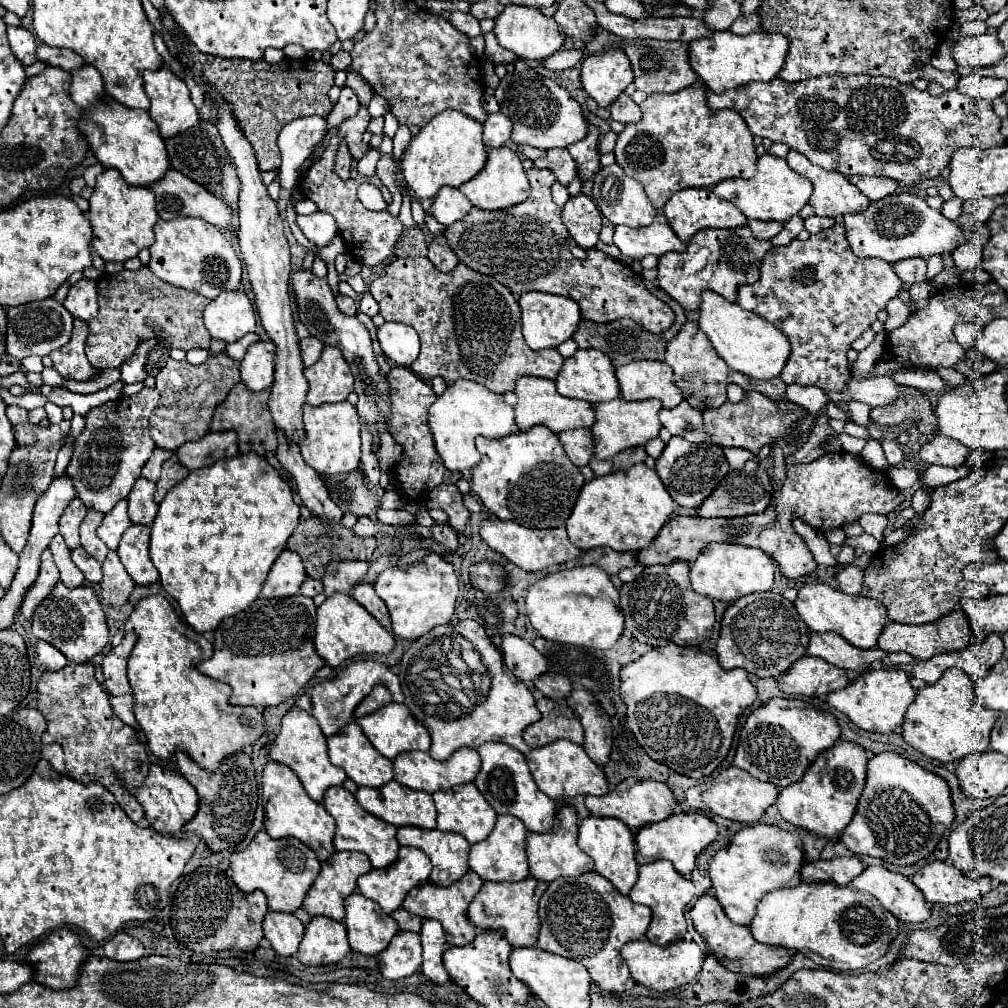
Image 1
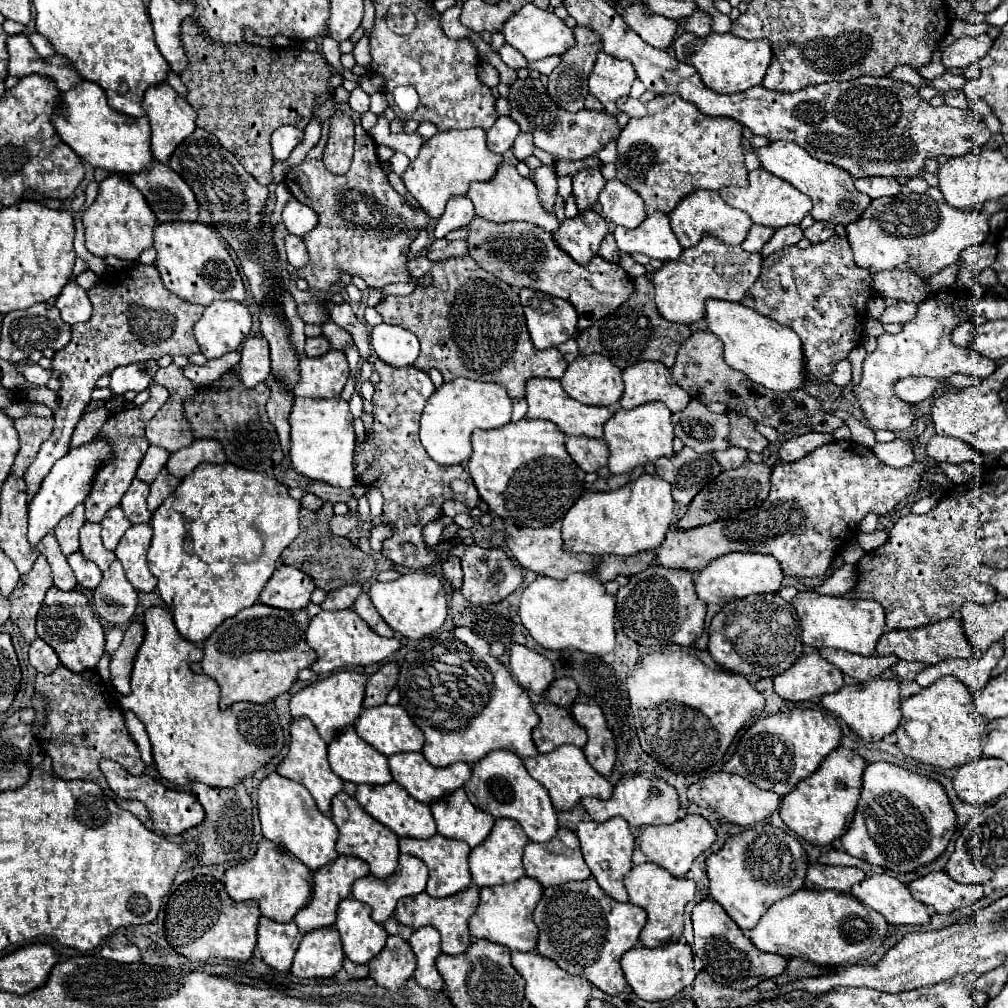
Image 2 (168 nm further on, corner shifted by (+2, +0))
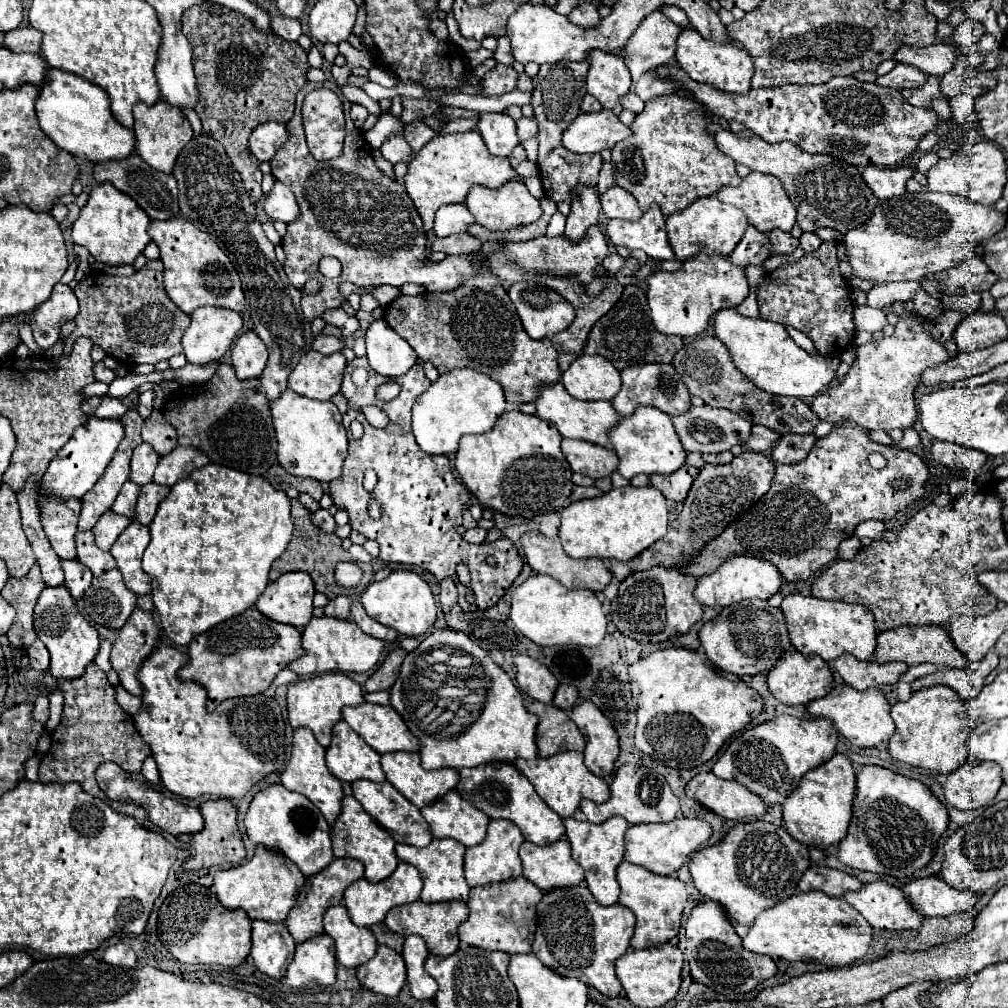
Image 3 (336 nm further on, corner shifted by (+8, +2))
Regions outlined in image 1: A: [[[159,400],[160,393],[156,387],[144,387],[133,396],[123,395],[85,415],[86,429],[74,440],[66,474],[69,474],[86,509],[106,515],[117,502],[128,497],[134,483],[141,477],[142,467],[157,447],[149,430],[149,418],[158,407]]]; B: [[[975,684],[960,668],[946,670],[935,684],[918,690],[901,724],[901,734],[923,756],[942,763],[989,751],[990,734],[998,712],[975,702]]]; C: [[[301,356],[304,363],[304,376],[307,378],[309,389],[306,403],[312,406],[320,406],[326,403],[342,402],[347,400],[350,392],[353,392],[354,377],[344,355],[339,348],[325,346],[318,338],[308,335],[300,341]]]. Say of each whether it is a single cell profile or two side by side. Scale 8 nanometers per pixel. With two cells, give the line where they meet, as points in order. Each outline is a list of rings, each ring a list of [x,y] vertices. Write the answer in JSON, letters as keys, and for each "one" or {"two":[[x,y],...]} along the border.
{"A":"one","B":"one","C":{"two":[[325,346],[319,358],[314,363],[305,367]]}}

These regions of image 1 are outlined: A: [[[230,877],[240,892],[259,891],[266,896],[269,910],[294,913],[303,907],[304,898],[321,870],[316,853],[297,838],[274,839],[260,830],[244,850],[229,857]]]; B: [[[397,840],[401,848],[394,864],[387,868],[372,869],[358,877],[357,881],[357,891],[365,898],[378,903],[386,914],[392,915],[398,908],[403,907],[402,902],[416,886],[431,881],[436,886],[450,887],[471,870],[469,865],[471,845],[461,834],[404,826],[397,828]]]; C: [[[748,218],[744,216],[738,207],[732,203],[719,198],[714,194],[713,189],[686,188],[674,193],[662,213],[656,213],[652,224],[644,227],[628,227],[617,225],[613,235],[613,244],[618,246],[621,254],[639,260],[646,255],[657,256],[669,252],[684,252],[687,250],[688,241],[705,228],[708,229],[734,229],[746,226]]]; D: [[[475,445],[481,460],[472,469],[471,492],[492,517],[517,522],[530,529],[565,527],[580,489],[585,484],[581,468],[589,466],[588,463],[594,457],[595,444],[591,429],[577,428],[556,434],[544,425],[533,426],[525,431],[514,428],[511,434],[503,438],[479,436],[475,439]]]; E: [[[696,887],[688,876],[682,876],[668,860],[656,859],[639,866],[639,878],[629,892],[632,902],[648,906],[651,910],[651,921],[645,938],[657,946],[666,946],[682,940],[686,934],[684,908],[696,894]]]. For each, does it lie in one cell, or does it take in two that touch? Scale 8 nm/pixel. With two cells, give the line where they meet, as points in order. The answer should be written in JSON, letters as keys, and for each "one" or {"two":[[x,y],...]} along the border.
{"A":"one","B":{"two":[[401,847],[417,847],[429,859],[432,866],[429,880]]},"C":{"two":[[662,212],[671,229],[686,243]]},"D":{"two":[[558,434],[557,438],[566,455],[580,469]]},"E":"one"}

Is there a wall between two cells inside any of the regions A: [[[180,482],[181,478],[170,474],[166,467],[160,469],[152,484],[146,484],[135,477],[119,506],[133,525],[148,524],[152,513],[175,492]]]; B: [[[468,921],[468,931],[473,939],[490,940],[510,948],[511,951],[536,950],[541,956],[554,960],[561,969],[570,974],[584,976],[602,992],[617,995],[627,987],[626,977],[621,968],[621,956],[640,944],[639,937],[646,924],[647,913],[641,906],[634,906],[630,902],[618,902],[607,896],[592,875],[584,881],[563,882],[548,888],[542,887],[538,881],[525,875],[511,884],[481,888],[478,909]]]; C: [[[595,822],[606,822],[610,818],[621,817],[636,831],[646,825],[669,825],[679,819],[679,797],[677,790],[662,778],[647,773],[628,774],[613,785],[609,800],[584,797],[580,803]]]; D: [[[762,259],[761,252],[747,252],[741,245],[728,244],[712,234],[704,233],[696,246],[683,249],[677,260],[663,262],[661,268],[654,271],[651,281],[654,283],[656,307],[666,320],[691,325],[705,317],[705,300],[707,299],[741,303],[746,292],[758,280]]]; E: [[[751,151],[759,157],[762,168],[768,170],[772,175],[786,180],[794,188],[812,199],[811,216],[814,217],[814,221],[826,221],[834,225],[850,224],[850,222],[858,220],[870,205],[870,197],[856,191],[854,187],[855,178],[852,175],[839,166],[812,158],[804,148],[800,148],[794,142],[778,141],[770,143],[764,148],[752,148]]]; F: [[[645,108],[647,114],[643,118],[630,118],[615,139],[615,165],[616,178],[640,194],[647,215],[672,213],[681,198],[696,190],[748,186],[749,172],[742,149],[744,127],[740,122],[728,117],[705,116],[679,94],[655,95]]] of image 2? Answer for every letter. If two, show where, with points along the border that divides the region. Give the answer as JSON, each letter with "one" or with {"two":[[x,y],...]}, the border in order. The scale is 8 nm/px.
{"A":{"two":[[149,484],[146,504],[147,509],[151,513]]},"B":{"two":[[544,888],[532,913],[533,922],[538,931],[536,949]]},"C":"one","D":"one","E":"one","F":"one"}

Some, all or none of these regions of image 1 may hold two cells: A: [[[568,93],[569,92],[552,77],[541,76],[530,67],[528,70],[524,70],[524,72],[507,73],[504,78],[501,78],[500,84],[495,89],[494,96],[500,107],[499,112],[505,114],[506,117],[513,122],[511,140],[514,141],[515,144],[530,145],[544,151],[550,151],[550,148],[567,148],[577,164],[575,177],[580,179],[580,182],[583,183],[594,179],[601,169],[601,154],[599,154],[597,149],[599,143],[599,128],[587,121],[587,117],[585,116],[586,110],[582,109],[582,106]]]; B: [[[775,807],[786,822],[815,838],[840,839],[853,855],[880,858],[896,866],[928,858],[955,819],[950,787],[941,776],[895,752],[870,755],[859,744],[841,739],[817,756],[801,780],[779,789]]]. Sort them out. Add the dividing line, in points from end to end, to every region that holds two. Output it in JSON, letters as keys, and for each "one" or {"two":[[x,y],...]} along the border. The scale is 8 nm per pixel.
{"A":{"two":[[589,123],[586,135],[567,148]]},"B":{"two":[[870,755],[867,759],[863,790],[857,799],[853,816],[843,828],[839,838]]}}

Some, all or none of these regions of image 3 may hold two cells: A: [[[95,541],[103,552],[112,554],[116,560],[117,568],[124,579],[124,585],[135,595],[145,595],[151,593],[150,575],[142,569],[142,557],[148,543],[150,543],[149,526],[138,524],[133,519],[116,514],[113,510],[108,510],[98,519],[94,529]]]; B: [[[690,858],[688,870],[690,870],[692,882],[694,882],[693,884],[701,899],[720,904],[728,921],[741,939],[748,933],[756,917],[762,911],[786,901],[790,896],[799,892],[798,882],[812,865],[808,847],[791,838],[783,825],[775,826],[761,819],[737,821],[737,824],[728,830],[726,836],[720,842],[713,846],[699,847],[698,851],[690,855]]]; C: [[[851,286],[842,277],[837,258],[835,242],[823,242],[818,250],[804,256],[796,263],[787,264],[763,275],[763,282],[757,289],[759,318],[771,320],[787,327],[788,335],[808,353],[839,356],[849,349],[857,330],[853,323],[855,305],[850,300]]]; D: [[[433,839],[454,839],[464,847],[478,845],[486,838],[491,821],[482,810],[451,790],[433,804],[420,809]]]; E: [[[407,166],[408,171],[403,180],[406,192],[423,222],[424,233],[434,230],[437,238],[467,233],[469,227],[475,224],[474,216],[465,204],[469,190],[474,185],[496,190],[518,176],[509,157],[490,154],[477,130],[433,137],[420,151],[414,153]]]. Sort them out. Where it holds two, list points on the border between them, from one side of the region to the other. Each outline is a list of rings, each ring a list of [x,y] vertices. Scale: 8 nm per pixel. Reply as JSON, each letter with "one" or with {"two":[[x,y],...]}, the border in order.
{"A":{"two":[[132,520],[117,536],[108,550]]},"B":"one","C":{"two":[[786,326],[791,325],[799,329],[811,341],[817,352]]},"D":"one","E":{"two":[[464,203],[447,203],[442,205],[435,212],[432,224],[433,229]]}}

